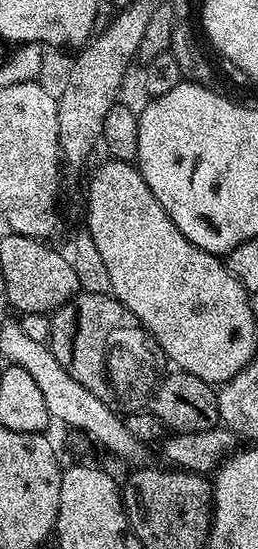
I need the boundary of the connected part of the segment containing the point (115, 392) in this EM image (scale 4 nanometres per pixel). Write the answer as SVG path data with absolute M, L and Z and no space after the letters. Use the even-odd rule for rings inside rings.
M86 291L78 293L57 311L51 312L52 328L48 334L48 343L54 357L58 365L62 365L62 369L66 369L66 373L78 381L78 385L86 385L86 389L90 389L90 393L94 393L94 397L98 397L98 401L105 403L111 411L131 413L145 410L166 371L164 350L156 338L140 324L138 317L126 309L126 305L122 305L111 294L99 295L96 291Z

